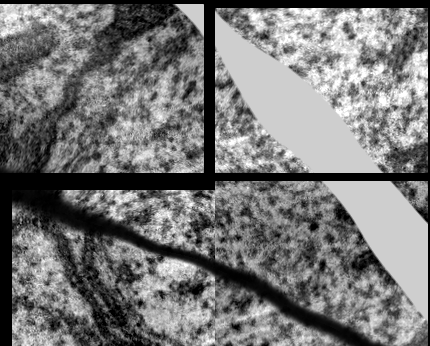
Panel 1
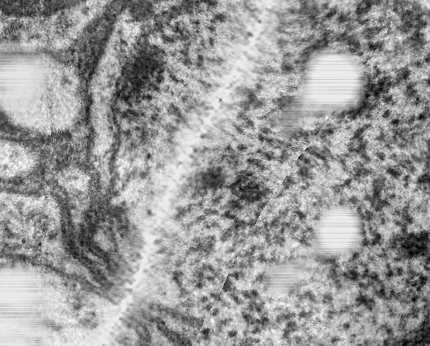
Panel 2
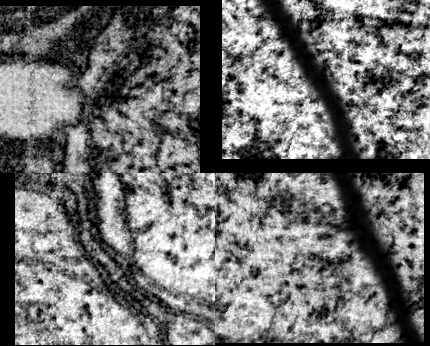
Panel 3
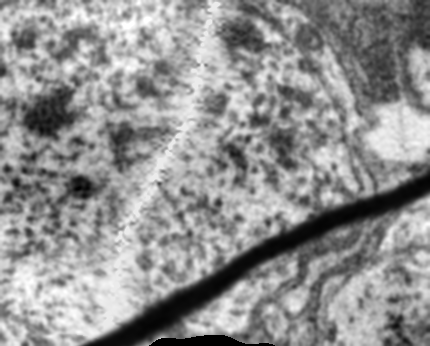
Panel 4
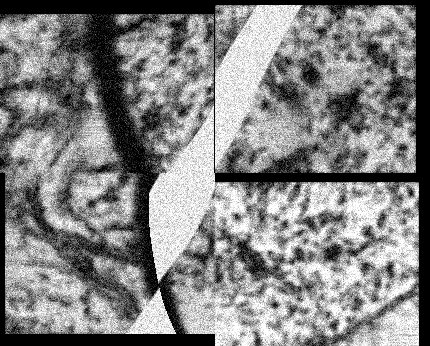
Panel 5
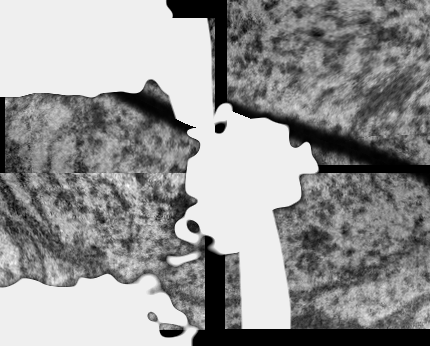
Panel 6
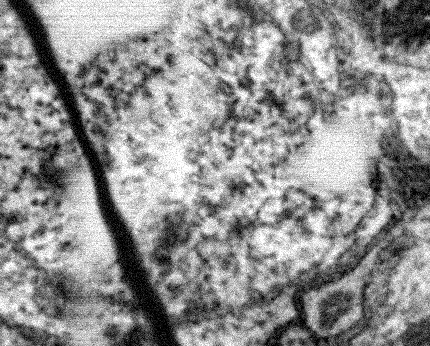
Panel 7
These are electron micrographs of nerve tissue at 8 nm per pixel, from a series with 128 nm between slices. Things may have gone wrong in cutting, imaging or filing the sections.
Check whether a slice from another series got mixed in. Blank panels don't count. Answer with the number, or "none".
none

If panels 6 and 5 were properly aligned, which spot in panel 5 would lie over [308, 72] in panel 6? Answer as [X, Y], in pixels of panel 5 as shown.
[263, 95]

